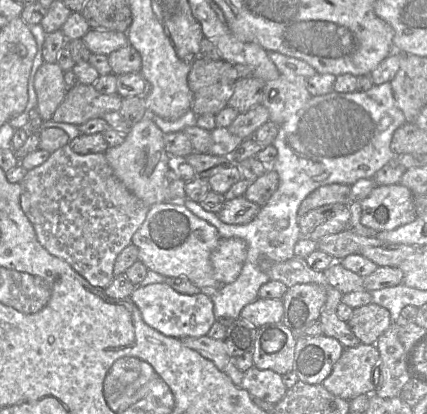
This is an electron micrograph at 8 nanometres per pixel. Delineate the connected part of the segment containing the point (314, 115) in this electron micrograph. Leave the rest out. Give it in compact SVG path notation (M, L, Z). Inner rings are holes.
M386 82L386 83L379 84L379 85L374 85L371 89L369 89L367 91L355 91L355 92L350 92L350 93L340 93L340 92L332 91L332 92L325 94L325 95L311 96L310 99L307 101L307 103L299 111L297 111L296 113L291 115L285 122L278 125L278 134L272 143L272 146L274 146L277 150L277 157L276 157L276 160L274 161L274 163L272 164L272 166L269 168L274 169L278 173L279 185L278 185L278 188L275 191L275 193L272 195L272 197L263 206L261 206L261 209L260 209L258 215L256 216L256 218L252 222L245 224L245 225L226 224L226 223L222 222L215 213L208 212L208 211L204 210L198 203L192 201L192 200L189 200L187 198L182 201L181 204L184 207L186 207L190 212L192 212L195 216L197 216L198 218L206 221L207 223L209 223L210 225L215 227L218 230L218 233L221 238L223 238L223 239L240 238L242 240L244 240L247 245L246 260L244 262L242 270L240 271L240 274L235 279L235 281L233 281L232 283L229 283L227 285L221 285L217 289L211 291L211 299L212 299L212 302L214 305L215 322L219 322L219 323L222 323L225 326L227 326L228 321L234 320L234 319L239 319L239 316L240 316L242 309L246 305L250 304L251 302L253 302L254 300L256 300L258 298L258 291L259 291L260 287L270 280L268 278L268 276L265 273L263 273L258 267L258 260L261 256L267 256L268 258L270 258L276 262L285 261L285 260L288 260L288 259L295 256L294 255L294 247L295 247L296 243L302 238L300 228L298 225L298 220L299 220L298 209L299 209L299 206L302 203L302 201L310 193L312 193L315 189L322 187L322 186L325 186L325 185L338 183L338 184L346 184L346 185L351 186L352 184L356 183L360 179L367 179L367 178L373 179L373 177L377 171L379 171L385 165L389 164L395 158L396 155L393 152L393 150L391 149L391 140L392 140L393 134L396 131L396 129L398 129L399 127L401 127L405 123L407 123L407 120L404 116L404 113L400 110L400 108L398 107L398 105L395 101L390 82ZM280 219L287 219L289 221L289 225L288 225L288 227L286 227L283 230L276 230L275 224Z

